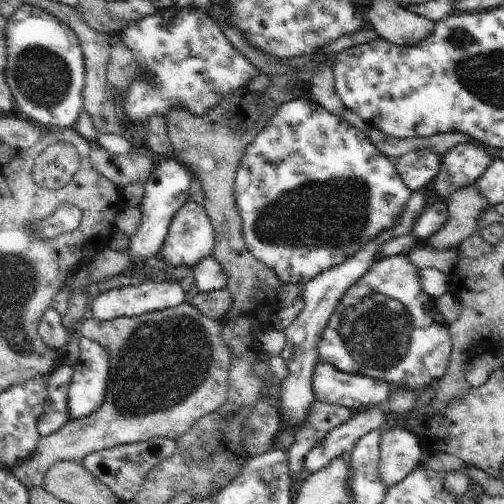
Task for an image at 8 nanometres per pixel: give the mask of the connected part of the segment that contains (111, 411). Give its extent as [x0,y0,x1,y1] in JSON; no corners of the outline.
[11,300,234,489]

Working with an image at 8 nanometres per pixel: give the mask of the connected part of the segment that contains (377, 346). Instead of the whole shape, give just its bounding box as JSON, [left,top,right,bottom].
[318,252,453,394]

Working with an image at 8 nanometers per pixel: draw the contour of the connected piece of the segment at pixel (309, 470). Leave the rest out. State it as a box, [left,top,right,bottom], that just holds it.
[302,404,389,475]

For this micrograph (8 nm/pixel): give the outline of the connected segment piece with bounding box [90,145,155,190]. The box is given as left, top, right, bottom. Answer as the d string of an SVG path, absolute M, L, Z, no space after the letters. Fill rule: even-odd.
M96 145L92 148L90 164L98 174L112 180L120 190L128 184L148 182L148 177L155 167L148 156L137 154L134 150L128 154L114 155Z

